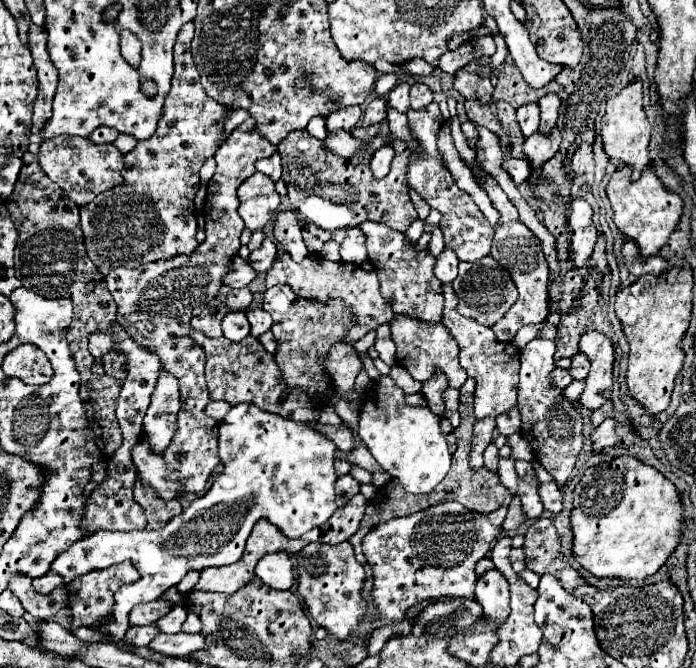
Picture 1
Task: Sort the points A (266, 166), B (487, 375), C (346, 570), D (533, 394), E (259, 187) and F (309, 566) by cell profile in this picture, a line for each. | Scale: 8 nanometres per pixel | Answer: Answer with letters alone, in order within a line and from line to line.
A
B
C F
D
E

